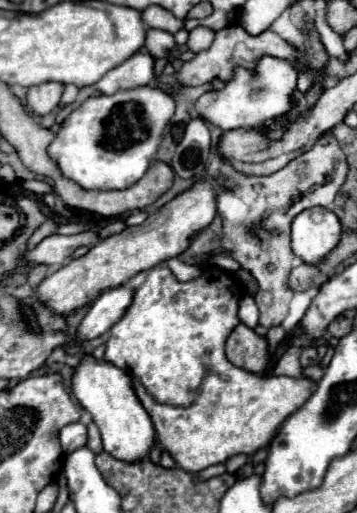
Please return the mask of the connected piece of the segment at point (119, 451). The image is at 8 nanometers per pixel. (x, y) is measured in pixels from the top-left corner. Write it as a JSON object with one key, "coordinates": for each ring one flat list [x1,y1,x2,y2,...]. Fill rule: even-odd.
{"coordinates":[[86,355,74,371,72,393,80,401,80,405,92,415,96,427,100,429,104,451,126,463,144,461,148,457,150,449,156,443,156,433,148,413,144,411,132,389,132,379,126,371]]}

